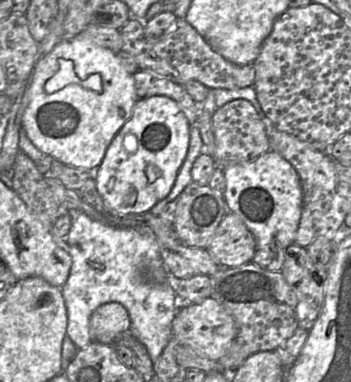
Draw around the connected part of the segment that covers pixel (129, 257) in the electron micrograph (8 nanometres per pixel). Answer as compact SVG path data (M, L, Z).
M69 210L71 228L66 243L72 257L72 265L67 281L61 287L67 309L67 335L78 349L85 348L92 341L90 319L93 312L107 302L118 302L128 311L131 327L130 332L145 345L153 364L160 357L172 336L172 322L178 310L178 298L173 289L173 279L158 283L143 278L146 268L164 267L157 237L149 226L118 228L97 221L79 210Z

